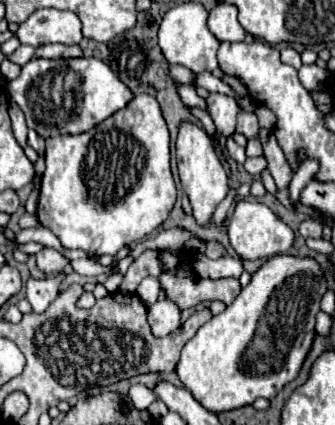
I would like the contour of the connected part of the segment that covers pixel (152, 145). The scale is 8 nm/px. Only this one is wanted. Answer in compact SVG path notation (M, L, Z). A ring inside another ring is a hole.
M134 96L120 112L88 132L46 140L46 172L40 188L38 222L48 226L68 250L80 248L92 256L116 256L126 244L142 240L162 226L174 202L176 184L170 172L170 134L154 96Z

